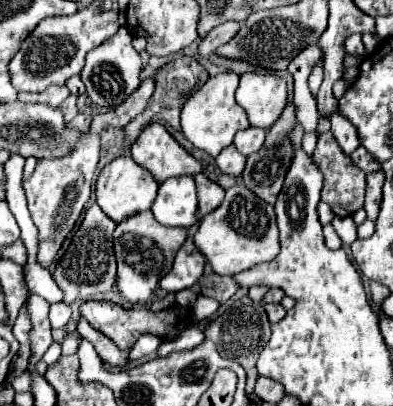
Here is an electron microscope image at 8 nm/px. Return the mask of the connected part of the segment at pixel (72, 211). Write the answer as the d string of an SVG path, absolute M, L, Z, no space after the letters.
M144 79L142 85L138 87L138 91L134 91L134 95L130 95L124 103L120 103L112 111L96 115L90 123L90 131L82 137L82 143L74 143L74 147L70 149L68 155L64 155L62 159L38 159L32 177L24 183L24 193L28 199L28 209L30 209L32 221L38 227L36 261L44 269L50 269L50 265L54 263L66 235L74 229L74 225L90 197L92 175L96 171L98 157L100 157L100 151L98 151L100 131L106 127L124 127L126 123L130 123L138 113L142 113L146 109L146 103L152 97L152 93L154 93L154 81Z

